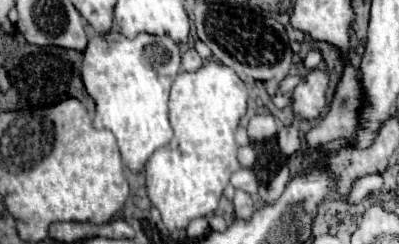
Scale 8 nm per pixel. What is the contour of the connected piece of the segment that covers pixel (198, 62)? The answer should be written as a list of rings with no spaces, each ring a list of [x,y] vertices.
[[[188,49],[182,55],[182,69],[184,71],[198,71],[204,65],[204,61],[200,59],[200,55],[196,53],[196,49]]]

